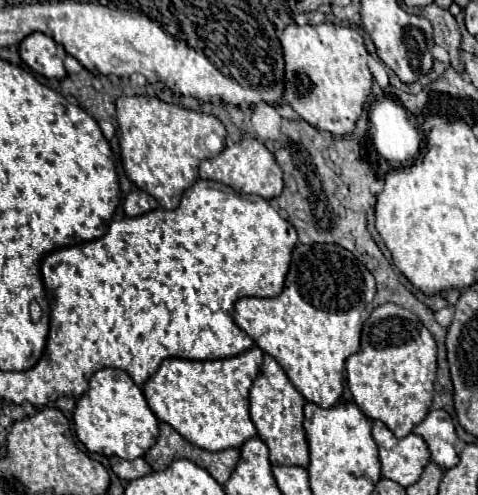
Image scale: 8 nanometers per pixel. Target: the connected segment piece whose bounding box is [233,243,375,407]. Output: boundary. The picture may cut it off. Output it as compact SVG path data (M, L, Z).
M303 245L293 249L283 293L271 299L241 297L235 303L235 323L275 357L295 389L319 407L333 407L343 393L345 359L359 349L363 311L375 297L369 269L339 245Z

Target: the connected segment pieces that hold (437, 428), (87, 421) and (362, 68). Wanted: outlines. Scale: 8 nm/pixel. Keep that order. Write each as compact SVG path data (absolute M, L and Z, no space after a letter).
M433 409L427 413L427 417L413 429L413 433L421 435L429 449L431 449L431 461L435 461L441 469L451 469L459 463L459 455L455 451L455 425L447 411Z
M101 369L91 377L89 391L79 399L73 419L79 441L91 453L103 453L107 457L117 455L133 461L143 457L157 441L159 419L149 409L143 391L121 369Z
M329 21L319 25L291 23L279 39L285 55L285 101L313 127L339 137L351 133L373 81L361 33Z

